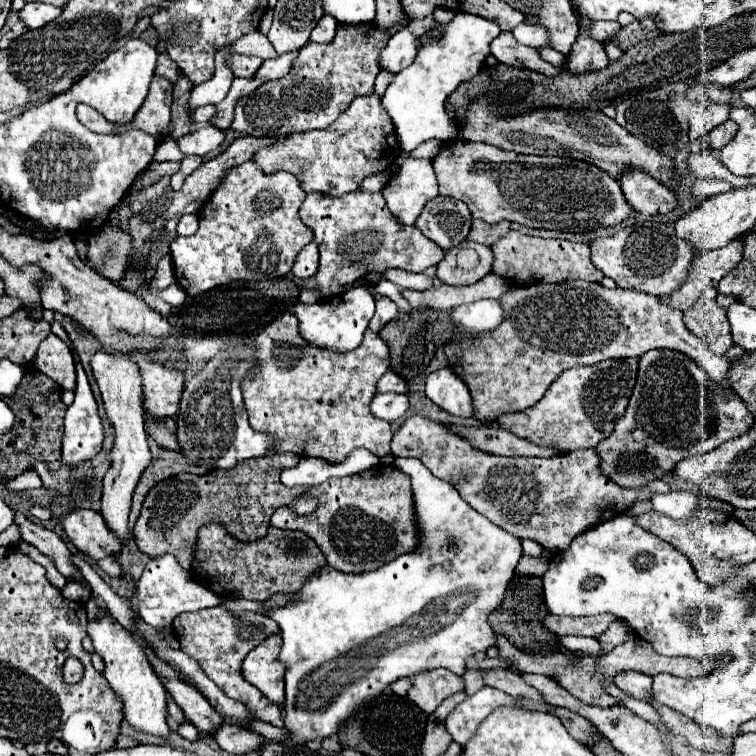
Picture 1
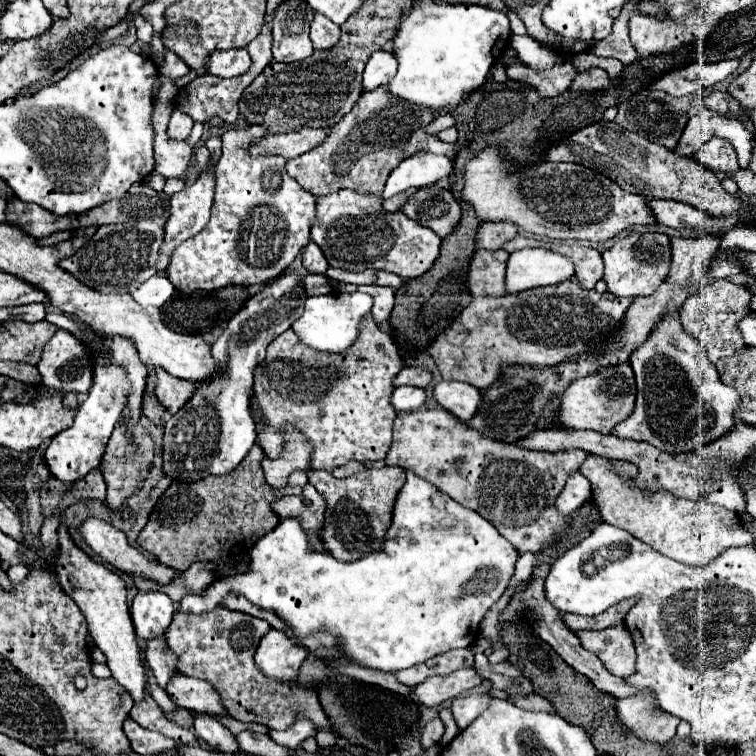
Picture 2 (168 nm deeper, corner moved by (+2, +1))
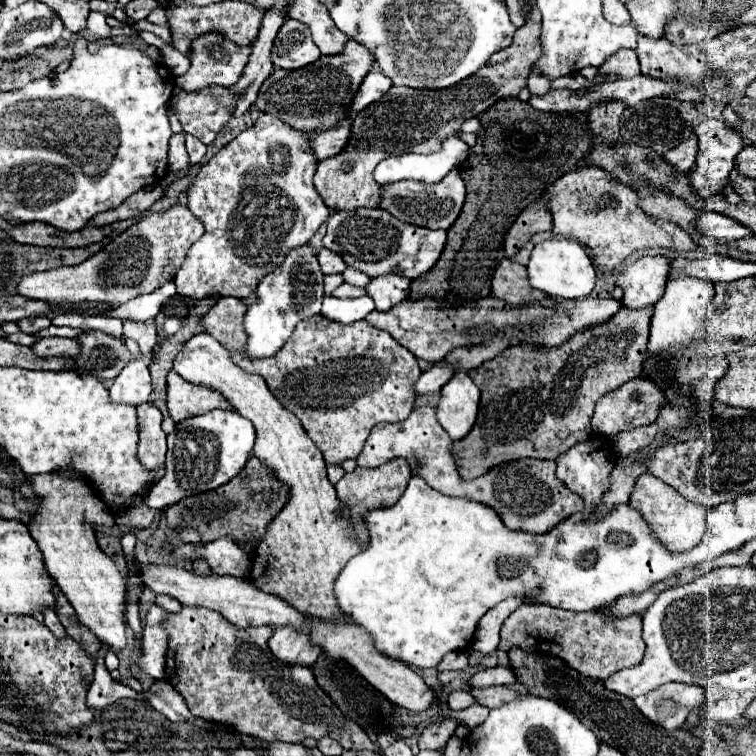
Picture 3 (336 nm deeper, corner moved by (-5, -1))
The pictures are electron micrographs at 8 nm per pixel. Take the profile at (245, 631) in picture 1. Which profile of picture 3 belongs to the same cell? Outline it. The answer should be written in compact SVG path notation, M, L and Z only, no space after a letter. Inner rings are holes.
M183 606L181 612L171 614L169 622L165 622L165 628L169 630L165 678L187 700L187 706L193 716L231 724L241 734L261 740L303 742L303 738L319 740L327 734L335 738L345 750L357 750L357 748L375 750L369 736L355 722L349 722L341 714L341 710L333 706L331 698L317 686L311 668L281 666L281 662L273 658L267 646L267 640L273 634L271 628L261 626L239 630L219 612L213 612L209 608L187 608L187 606Z

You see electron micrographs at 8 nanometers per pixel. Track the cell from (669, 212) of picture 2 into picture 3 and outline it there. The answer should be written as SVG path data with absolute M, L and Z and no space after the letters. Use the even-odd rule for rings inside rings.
M699 212L693 226L697 228L697 232L701 230L703 236L711 236L711 238L719 238L719 240L739 240L739 238L745 238L751 234L749 228L745 228L739 222L735 222L733 218L717 214L717 212Z

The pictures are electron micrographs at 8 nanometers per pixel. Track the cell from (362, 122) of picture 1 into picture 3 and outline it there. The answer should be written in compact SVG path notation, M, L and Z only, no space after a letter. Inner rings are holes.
M533 6L529 20L521 26L513 38L513 44L489 58L489 62L457 86L449 90L413 90L405 86L393 86L381 100L369 104L361 110L351 124L351 136L341 154L321 160L313 178L317 194L333 210L355 210L355 208L379 208L381 186L373 178L375 166L389 158L393 152L417 152L429 154L437 152L443 146L443 140L459 132L461 124L467 118L479 116L487 110L497 98L517 96L519 90L527 84L531 66L543 56L541 48L541 14Z

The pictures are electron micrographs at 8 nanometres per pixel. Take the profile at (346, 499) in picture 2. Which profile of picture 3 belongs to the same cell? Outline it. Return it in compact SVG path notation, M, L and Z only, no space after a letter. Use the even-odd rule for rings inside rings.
M397 458L397 460L389 460L387 464L379 466L379 468L355 468L353 472L347 472L337 484L335 484L335 490L337 490L337 496L341 500L341 504L345 504L345 508L349 510L351 514L351 524L353 524L353 536L357 542L363 542L363 544L369 544L369 532L367 532L367 524L365 524L365 516L371 512L371 510L379 510L379 508L389 508L393 506L403 490L407 488L407 482L411 478L411 470L407 466L407 462L403 458Z

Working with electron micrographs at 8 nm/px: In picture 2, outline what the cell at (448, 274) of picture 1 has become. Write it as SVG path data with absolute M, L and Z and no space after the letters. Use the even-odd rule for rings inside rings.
M478 250L468 270L468 288L472 296L502 296L506 294L506 250Z

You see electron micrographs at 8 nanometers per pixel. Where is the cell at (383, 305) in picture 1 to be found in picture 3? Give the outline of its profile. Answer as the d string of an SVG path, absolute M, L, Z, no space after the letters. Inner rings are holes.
M387 274L387 276L373 278L367 286L367 294L375 300L377 310L387 312L409 296L409 286L411 280L401 278L397 274Z

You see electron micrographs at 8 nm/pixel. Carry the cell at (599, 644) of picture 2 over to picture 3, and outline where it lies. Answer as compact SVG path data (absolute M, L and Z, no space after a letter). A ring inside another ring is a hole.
M523 602L503 622L499 650L507 652L513 646L521 646L523 650L533 650L533 638L539 650L551 652L569 662L569 666L575 666L577 672L583 672L589 678L599 678L599 680L609 678L617 670L641 664L645 652L645 642L641 636L641 616L609 618L605 610L577 614L569 610L551 608L545 604Z

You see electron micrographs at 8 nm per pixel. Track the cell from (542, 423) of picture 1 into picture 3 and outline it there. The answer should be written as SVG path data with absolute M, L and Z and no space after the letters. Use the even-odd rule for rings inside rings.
M637 376L637 378L621 384L613 392L609 392L603 398L597 400L595 414L591 418L591 428L593 428L595 434L613 436L613 434L623 432L623 430L645 426L649 422L655 422L655 418L657 418L659 408L661 408L663 402L665 402L663 394L661 394L661 390L653 382L647 380L647 378L643 378L643 376Z

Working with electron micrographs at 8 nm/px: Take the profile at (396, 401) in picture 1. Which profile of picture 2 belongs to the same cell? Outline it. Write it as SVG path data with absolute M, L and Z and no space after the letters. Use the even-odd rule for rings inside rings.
M398 386L392 394L392 406L400 412L410 412L416 410L424 404L424 388L414 388L414 386Z

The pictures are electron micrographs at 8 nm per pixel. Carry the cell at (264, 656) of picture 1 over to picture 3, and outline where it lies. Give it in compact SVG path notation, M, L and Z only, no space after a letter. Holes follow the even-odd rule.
M275 628L275 634L269 638L269 648L277 660L299 666L313 666L321 654L319 646L309 644L309 634L297 634L297 630L285 628Z

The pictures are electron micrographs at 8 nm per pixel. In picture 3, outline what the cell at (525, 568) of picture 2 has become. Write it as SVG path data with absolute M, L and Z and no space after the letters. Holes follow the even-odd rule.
M509 596L503 602L499 602L497 606L493 606L479 622L477 630L475 630L475 638L473 638L473 650L481 652L481 654L491 654L493 650L497 650L499 644L499 630L503 620L521 606L521 598L519 596Z

